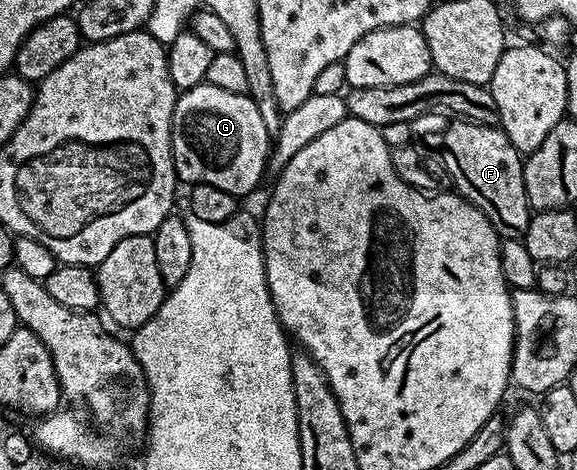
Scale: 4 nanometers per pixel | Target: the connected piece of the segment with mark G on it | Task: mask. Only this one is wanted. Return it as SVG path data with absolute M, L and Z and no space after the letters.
M204 81L176 98L171 118L171 156L176 176L187 185L217 185L225 193L244 197L262 181L272 147L273 139L267 135L257 105L248 94L228 93Z

